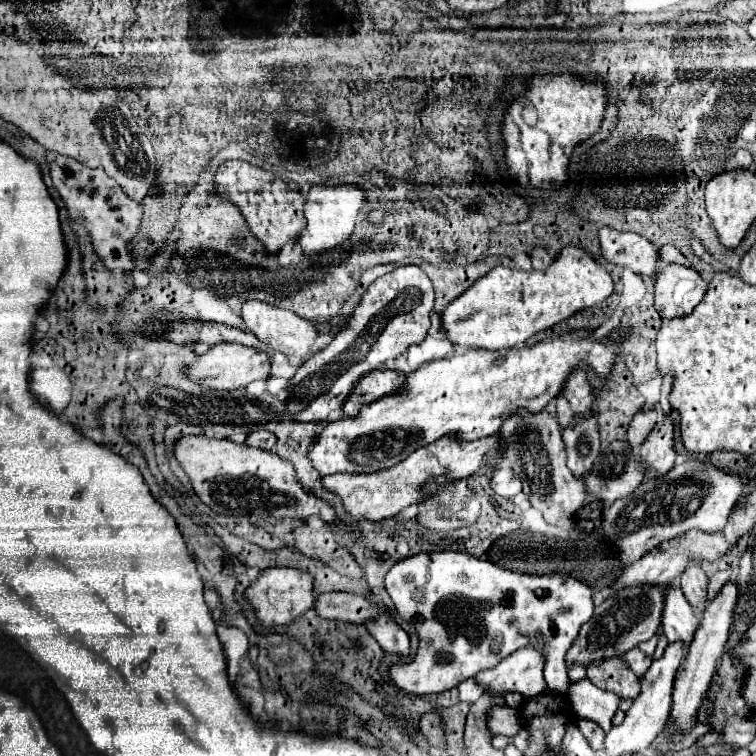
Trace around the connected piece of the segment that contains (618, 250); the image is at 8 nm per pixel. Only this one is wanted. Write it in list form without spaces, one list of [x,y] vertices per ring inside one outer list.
[[[604,227],[598,231],[598,239],[606,263],[628,267],[640,275],[656,273],[658,249],[646,237]]]

